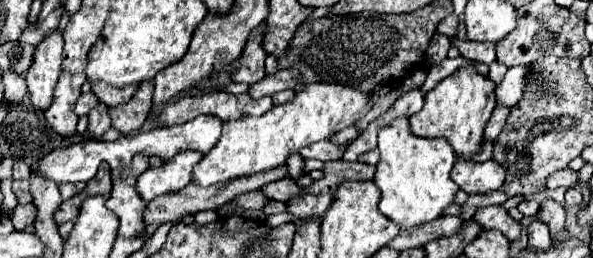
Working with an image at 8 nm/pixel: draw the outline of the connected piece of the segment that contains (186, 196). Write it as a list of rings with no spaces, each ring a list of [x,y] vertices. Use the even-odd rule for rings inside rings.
[[[286,165],[284,167],[278,167],[274,171],[266,171],[266,173],[258,173],[258,175],[252,175],[248,179],[232,179],[232,183],[220,183],[216,187],[198,187],[196,183],[188,183],[184,189],[176,191],[176,193],[168,193],[168,195],[162,195],[162,197],[156,197],[154,201],[150,201],[146,205],[146,211],[144,211],[144,237],[150,239],[152,233],[164,225],[164,223],[176,223],[180,219],[184,219],[186,215],[194,215],[198,211],[206,211],[206,209],[218,209],[222,205],[226,205],[228,201],[236,199],[238,195],[246,193],[246,191],[254,191],[254,189],[260,189],[262,185],[270,183],[270,181],[278,181],[286,177]]]

